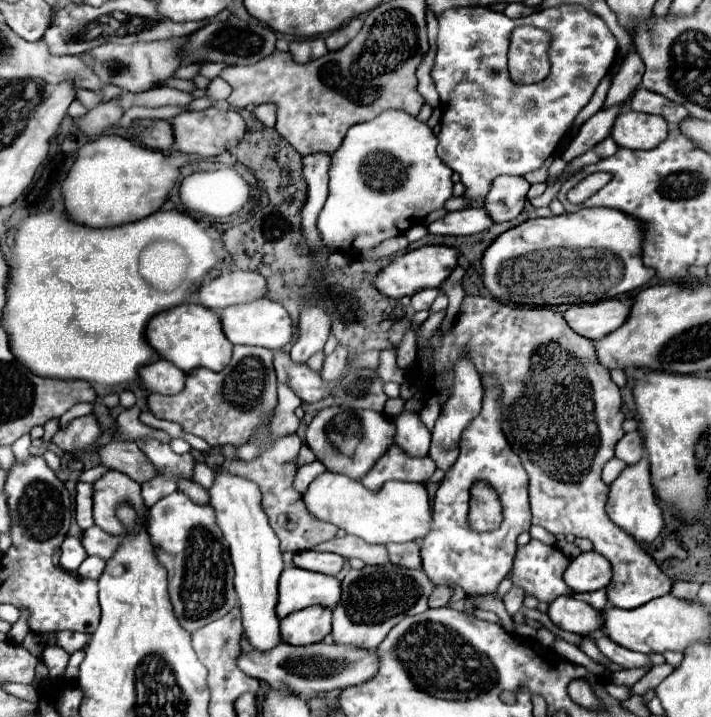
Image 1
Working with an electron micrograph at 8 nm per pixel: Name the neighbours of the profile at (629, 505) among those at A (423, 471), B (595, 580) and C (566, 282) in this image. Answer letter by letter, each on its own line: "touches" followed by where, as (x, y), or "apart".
A: apart
B: apart
C: apart

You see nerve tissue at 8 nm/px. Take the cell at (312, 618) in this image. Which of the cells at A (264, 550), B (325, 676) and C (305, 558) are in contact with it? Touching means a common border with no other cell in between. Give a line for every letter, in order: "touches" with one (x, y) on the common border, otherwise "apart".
A: touches (279, 630)
B: touches (300, 645)
C: apart

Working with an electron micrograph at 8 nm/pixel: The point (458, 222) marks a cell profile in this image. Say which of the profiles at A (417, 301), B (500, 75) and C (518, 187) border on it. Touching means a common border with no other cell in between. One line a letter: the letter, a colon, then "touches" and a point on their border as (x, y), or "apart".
A: apart
B: touches (476, 207)
C: touches (489, 214)

